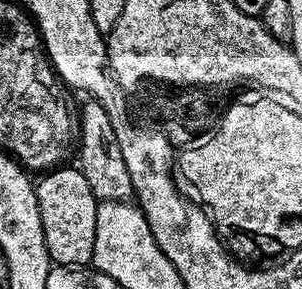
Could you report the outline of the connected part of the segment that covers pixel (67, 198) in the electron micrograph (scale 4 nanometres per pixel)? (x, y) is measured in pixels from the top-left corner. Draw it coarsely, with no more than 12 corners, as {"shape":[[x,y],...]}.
{"shape":[[76,168],[37,179],[54,266],[93,263],[98,197]]}

